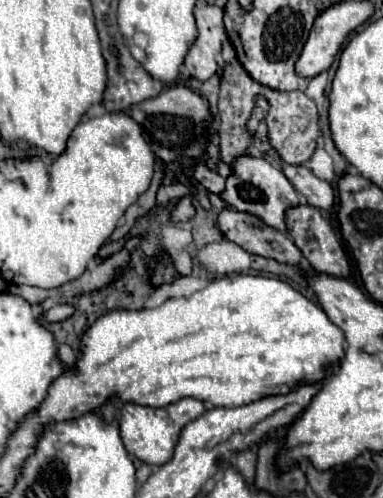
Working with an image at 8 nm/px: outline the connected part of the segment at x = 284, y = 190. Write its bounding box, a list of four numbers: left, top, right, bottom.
[221,156,301,232]

